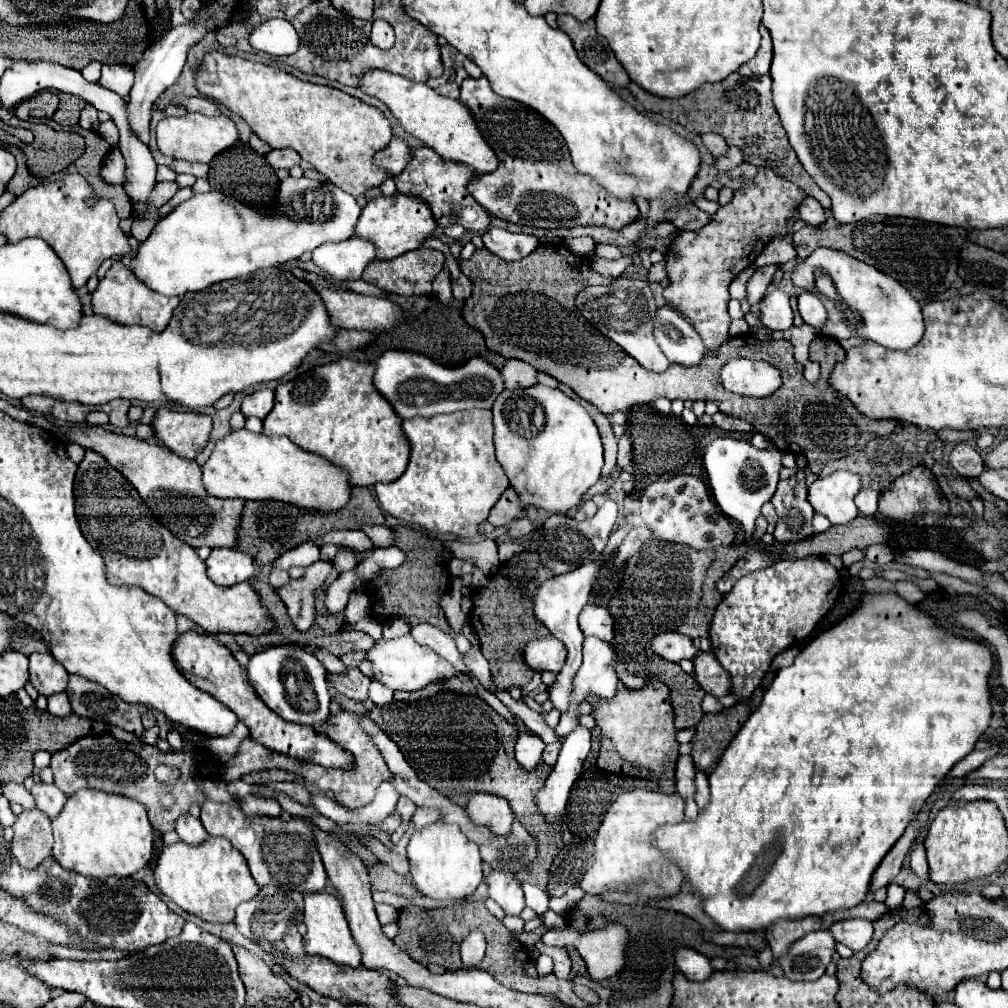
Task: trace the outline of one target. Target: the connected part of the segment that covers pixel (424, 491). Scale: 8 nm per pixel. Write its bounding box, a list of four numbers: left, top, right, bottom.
[376,410,510,538]

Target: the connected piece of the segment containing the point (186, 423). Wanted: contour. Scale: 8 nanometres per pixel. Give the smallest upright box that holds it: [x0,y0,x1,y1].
[152,408,212,458]

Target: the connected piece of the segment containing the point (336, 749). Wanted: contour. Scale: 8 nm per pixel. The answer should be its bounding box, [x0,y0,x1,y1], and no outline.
[176,632,352,768]

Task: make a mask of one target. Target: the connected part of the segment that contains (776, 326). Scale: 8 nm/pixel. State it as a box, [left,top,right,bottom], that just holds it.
[760,288,792,330]

